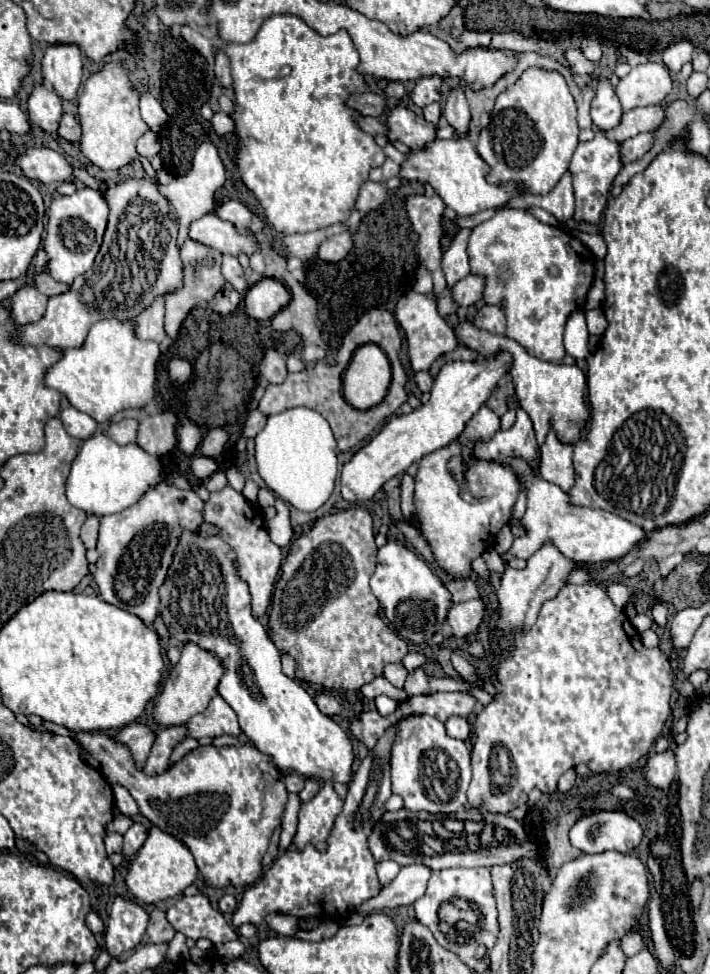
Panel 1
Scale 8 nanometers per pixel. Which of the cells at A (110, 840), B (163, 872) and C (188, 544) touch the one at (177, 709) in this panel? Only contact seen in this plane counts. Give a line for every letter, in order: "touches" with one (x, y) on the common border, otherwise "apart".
A: apart
B: apart
C: touches (215, 659)

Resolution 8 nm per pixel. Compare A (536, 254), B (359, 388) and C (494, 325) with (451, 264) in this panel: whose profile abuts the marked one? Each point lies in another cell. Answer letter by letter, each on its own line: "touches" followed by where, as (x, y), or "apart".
A: touches (467, 252)
B: apart
C: apart

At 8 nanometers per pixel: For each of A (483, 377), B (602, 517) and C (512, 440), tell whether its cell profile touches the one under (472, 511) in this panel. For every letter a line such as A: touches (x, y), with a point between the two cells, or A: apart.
A: touches (436, 449)
B: touches (515, 474)
C: touches (492, 461)

